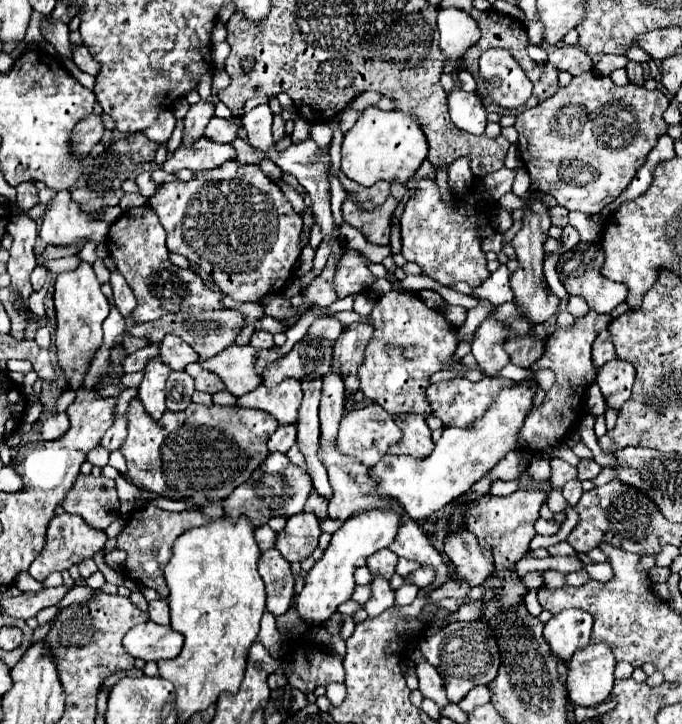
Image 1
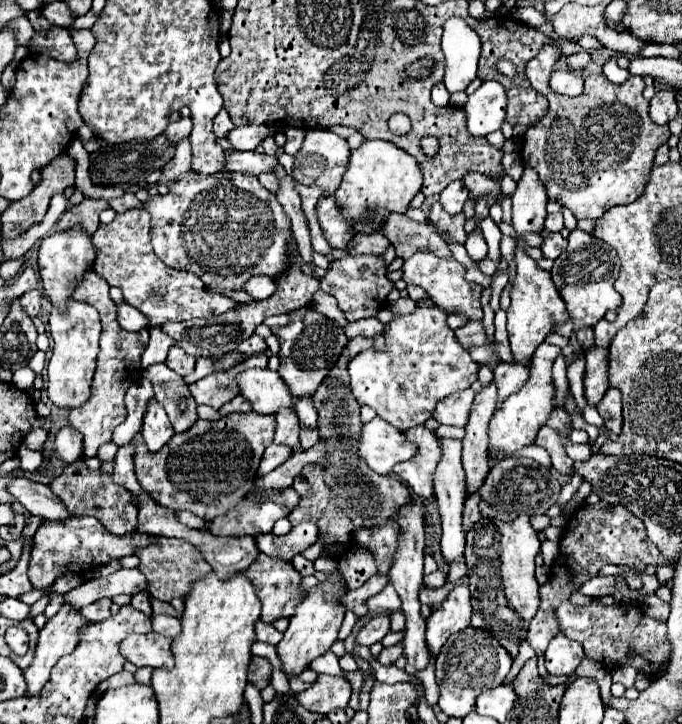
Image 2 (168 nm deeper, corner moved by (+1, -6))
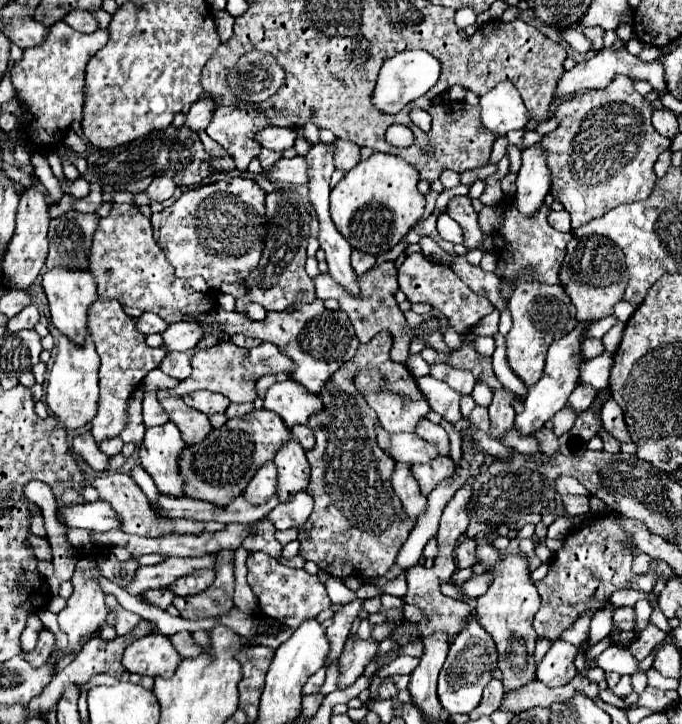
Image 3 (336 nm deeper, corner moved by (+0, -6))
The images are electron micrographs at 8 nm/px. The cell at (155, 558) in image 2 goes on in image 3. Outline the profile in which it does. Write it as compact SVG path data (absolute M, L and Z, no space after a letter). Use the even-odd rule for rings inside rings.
M196 569L192 575L184 575L168 585L174 595L196 595L214 581L212 569Z

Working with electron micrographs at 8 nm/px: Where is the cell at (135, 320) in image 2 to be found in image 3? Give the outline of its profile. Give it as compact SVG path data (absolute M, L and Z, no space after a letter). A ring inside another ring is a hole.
M142 313L136 319L136 329L142 331L144 335L148 333L162 333L168 327L166 321L162 321L162 317L158 317L156 313Z

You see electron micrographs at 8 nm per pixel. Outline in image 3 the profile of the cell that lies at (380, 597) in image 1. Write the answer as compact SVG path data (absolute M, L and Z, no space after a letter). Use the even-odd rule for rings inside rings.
M348 639L344 645L344 651L340 655L340 683L338 687L352 685L364 671L370 659L374 659L378 653L378 641L370 639Z

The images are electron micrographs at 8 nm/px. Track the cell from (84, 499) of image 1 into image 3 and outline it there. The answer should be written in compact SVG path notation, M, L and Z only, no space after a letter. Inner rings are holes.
M104 471L102 475L92 479L94 489L98 491L100 499L110 503L110 507L114 509L120 529L124 533L134 533L134 535L144 535L144 537L158 537L158 535L166 535L166 533L182 533L182 535L190 535L190 533L202 533L202 523L198 521L190 521L190 519L162 519L156 515L156 511L150 507L146 495L142 495L142 491L138 491L138 485L124 473L118 471Z

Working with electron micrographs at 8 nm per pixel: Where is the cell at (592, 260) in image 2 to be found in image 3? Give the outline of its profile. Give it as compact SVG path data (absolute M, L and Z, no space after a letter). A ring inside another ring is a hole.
M600 235L590 237L576 237L566 247L566 257L560 267L560 285L576 305L576 319L578 323L594 323L608 315L618 301L624 297L624 287L628 283L628 273L624 265L622 249Z

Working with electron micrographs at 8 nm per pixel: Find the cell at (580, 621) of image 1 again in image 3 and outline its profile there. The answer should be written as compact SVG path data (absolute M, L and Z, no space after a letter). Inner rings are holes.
M556 639L548 653L544 655L544 659L538 663L536 677L550 687L568 683L578 673L574 667L574 659L578 653L584 653L584 649L570 645L562 639Z

